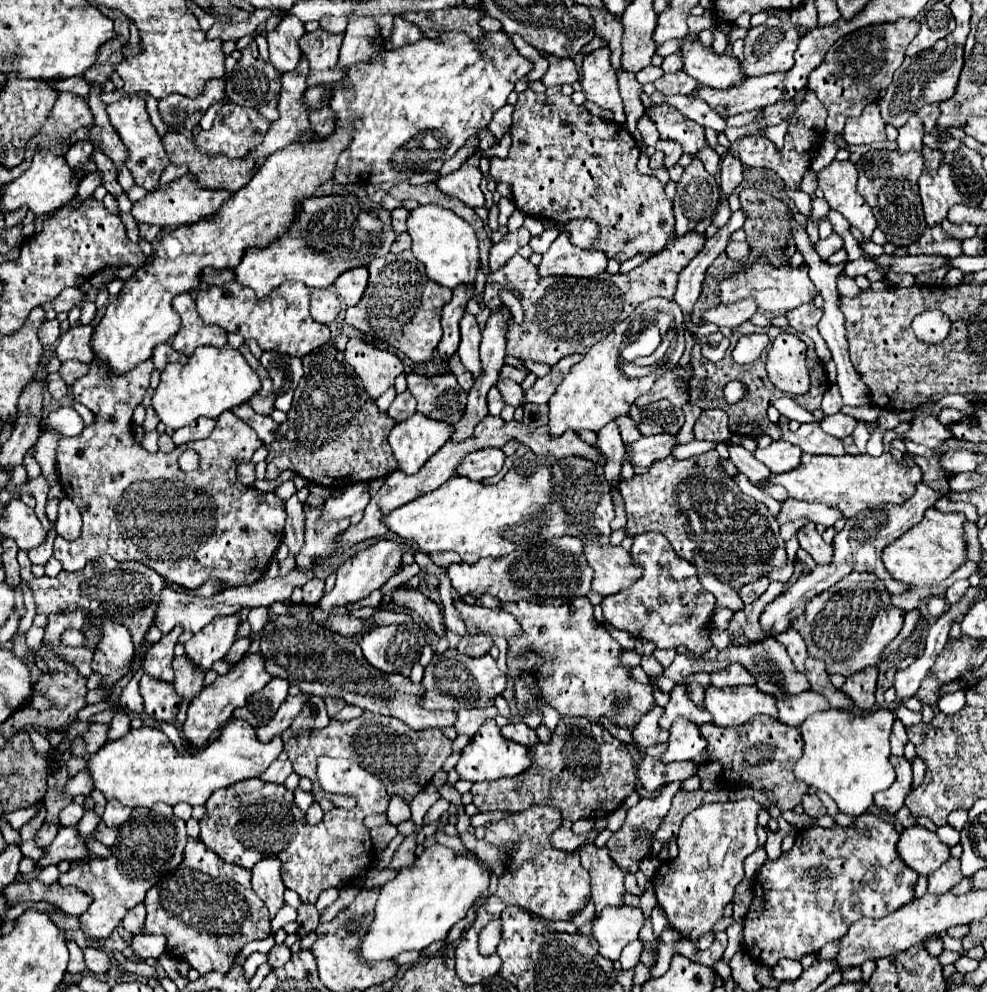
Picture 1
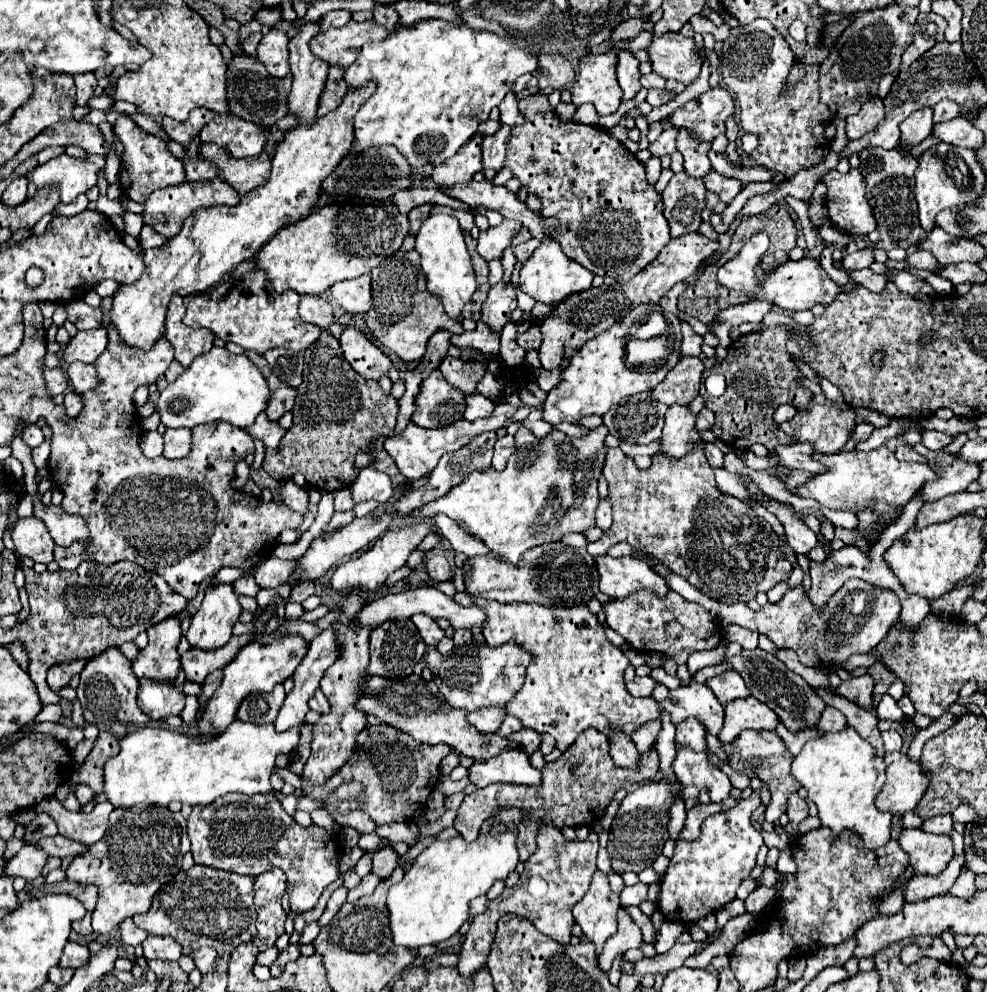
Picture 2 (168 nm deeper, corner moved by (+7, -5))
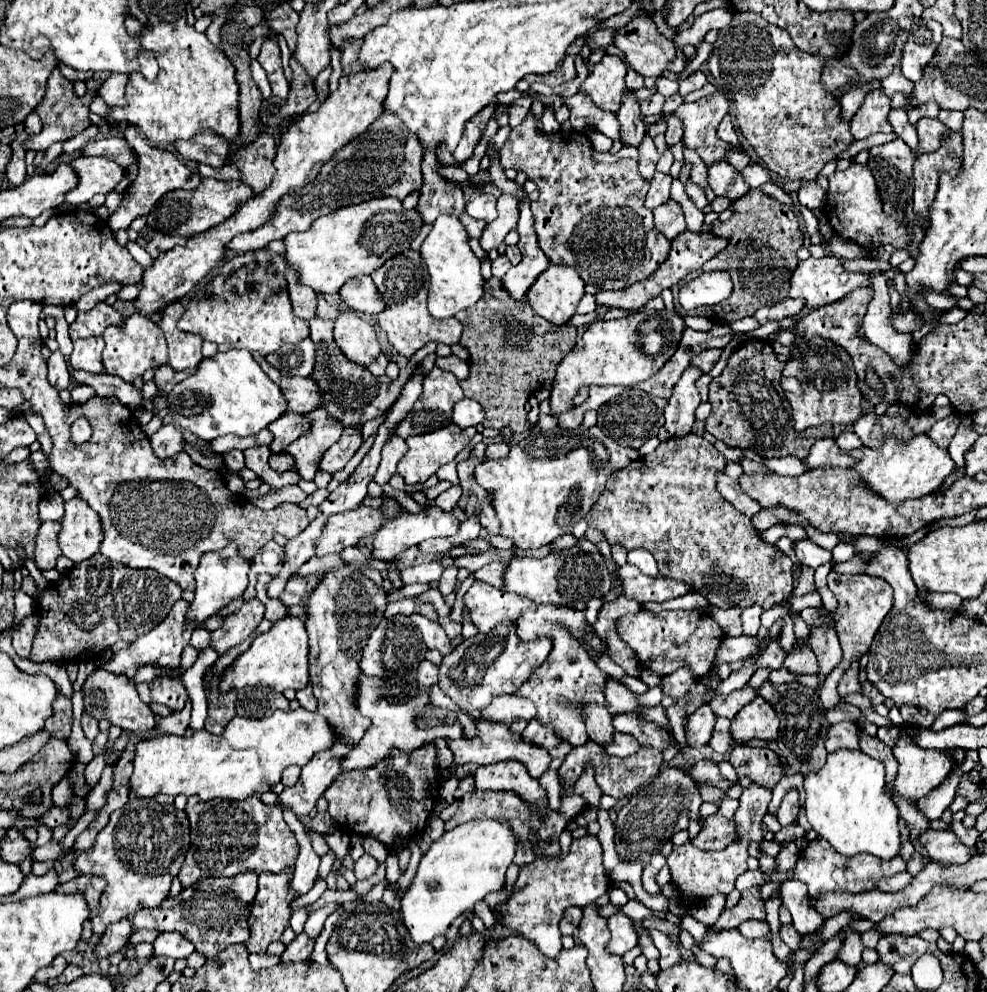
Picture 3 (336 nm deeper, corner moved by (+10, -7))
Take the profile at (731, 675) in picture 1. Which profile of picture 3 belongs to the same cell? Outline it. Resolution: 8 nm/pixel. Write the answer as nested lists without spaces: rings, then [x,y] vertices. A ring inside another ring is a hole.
[[[747,684],[745,688],[741,690],[735,690],[731,692],[729,696],[715,696],[711,700],[711,706],[713,706],[713,712],[717,716],[723,716],[723,718],[729,718],[733,720],[737,716],[737,710],[741,710],[745,704],[749,704],[751,700],[755,698],[755,692],[751,690],[751,686]]]

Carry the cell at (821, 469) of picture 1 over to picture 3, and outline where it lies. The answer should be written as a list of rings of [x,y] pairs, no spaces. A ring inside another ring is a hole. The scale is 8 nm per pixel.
[[[917,434],[909,442],[899,442],[897,438],[887,436],[883,440],[881,448],[861,446],[861,454],[857,454],[857,458],[859,458],[859,462],[853,468],[863,474],[865,484],[891,502],[923,498],[931,492],[935,492],[945,482],[945,478],[957,470],[947,448],[939,448],[929,438],[929,434]]]

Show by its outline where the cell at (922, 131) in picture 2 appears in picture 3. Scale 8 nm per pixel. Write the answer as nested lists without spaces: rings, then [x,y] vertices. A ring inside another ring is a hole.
[[[925,102],[921,106],[915,106],[915,108],[909,108],[909,122],[915,124],[919,118],[935,118],[939,112],[939,106],[937,102]]]

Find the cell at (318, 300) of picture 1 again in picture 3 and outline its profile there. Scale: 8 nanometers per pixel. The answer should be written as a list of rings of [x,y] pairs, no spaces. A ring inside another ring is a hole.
[[[291,276],[287,284],[289,284],[291,302],[293,302],[293,312],[303,320],[313,318],[315,310],[317,310],[317,294],[311,288],[299,284],[295,276]]]

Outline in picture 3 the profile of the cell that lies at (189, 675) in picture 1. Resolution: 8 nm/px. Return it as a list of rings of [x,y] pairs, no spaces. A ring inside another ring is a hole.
[[[253,598],[245,602],[237,612],[227,614],[223,624],[215,632],[211,632],[213,648],[225,654],[231,646],[237,646],[241,640],[253,634],[257,624],[263,620],[263,612],[265,612],[265,606],[257,598]]]

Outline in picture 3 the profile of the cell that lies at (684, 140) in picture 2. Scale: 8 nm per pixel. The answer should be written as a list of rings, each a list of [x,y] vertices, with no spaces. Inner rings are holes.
[[[717,162],[709,168],[709,186],[717,196],[725,196],[729,200],[739,200],[749,192],[741,172],[727,162]]]

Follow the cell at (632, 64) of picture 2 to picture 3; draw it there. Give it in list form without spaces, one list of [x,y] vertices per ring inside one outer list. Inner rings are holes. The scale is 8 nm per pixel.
[[[625,90],[625,94],[623,94],[623,102],[621,102],[621,110],[617,112],[617,120],[621,124],[619,140],[625,146],[639,148],[639,144],[643,142],[643,136],[645,136],[645,124],[641,120],[639,102],[633,96],[633,92],[629,92],[629,90]]]

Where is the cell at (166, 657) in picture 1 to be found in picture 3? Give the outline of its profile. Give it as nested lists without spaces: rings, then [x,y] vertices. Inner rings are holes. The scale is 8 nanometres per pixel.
[[[181,598],[181,602],[177,602],[173,606],[173,610],[167,614],[167,618],[165,618],[165,622],[161,622],[161,626],[155,626],[153,630],[149,630],[149,634],[143,634],[141,638],[137,638],[137,642],[131,642],[125,650],[119,650],[109,662],[101,664],[101,668],[111,674],[121,674],[127,678],[133,678],[137,668],[145,666],[145,664],[153,664],[153,666],[169,668],[169,670],[179,668],[181,652],[189,644],[191,630],[193,630],[191,622],[187,620],[187,608],[189,608],[189,604]]]

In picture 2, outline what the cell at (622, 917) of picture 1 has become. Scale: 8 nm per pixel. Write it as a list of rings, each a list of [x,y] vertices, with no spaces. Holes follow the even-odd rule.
[[[622,908],[618,910],[618,932],[604,944],[600,956],[598,956],[598,962],[600,962],[600,968],[604,972],[610,972],[612,968],[612,962],[626,950],[630,948],[638,948],[642,944],[642,932],[640,928],[636,926],[636,922],[628,916],[628,912],[624,912]]]

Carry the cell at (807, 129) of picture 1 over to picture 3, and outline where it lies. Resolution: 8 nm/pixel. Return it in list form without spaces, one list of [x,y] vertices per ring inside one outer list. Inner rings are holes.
[[[753,12],[733,14],[731,24],[719,30],[717,42],[713,44],[713,52],[707,60],[707,70],[713,84],[723,88],[725,96],[733,102],[741,134],[771,174],[789,180],[815,180],[821,168],[845,152],[855,140],[849,130],[849,122],[841,118],[839,102],[835,102],[833,94],[825,94],[825,88],[821,86],[823,68],[825,58],[799,50],[785,30],[769,24]]]

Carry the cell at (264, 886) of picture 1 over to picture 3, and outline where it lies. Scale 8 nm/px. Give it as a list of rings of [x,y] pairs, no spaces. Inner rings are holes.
[[[285,870],[281,874],[259,874],[259,890],[257,890],[255,900],[253,900],[251,920],[249,920],[251,938],[245,942],[247,952],[265,954],[267,946],[271,942],[279,940],[281,934],[283,934],[283,930],[289,926],[289,918],[293,914],[293,910],[289,908],[289,904],[297,898],[297,894],[293,890],[289,890],[291,878],[293,878],[293,870]]]

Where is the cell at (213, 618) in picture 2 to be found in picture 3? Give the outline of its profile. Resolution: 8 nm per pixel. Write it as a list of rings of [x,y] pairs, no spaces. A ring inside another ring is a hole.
[[[229,542],[223,550],[219,552],[207,552],[201,556],[201,562],[199,562],[199,568],[195,570],[195,600],[193,604],[189,606],[189,612],[187,616],[191,620],[195,620],[197,624],[203,624],[207,616],[213,616],[217,614],[223,606],[227,606],[233,598],[241,596],[247,588],[247,576],[249,576],[249,566],[251,562],[245,560],[239,550],[237,550],[237,544],[235,542]]]

